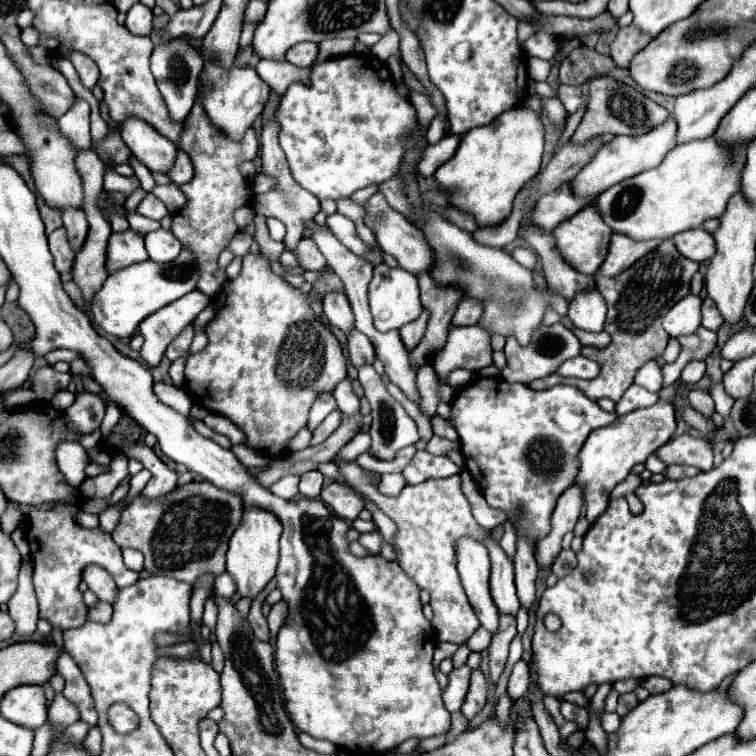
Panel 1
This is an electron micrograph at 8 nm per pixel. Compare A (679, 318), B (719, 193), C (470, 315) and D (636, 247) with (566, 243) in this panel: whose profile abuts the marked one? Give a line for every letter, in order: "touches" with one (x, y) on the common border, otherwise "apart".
A: apart
B: touches (602, 218)
C: apart
D: touches (606, 253)

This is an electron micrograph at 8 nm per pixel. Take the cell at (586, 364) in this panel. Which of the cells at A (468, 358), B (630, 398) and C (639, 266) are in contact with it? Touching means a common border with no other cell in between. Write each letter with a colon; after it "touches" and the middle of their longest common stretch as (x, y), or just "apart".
A: apart
B: apart
C: touches (586, 379)

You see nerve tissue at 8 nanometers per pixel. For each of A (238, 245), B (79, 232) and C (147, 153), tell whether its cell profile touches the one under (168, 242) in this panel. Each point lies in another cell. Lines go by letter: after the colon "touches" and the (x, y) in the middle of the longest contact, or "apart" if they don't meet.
A: apart
B: apart
C: apart

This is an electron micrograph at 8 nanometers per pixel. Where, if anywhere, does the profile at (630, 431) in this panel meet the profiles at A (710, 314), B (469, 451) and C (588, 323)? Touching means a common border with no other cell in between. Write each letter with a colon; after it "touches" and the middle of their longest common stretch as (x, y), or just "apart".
A: apart
B: touches (584, 441)
C: apart

